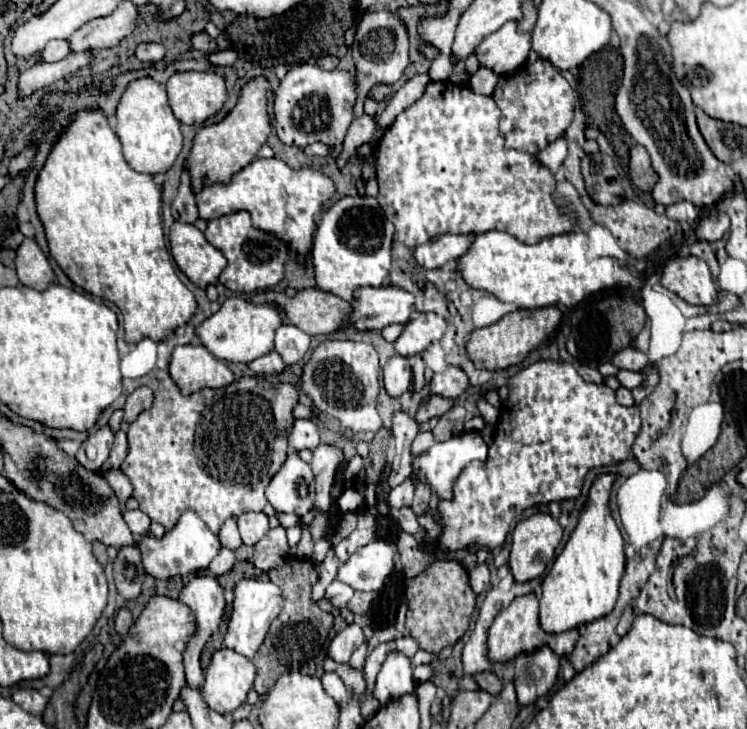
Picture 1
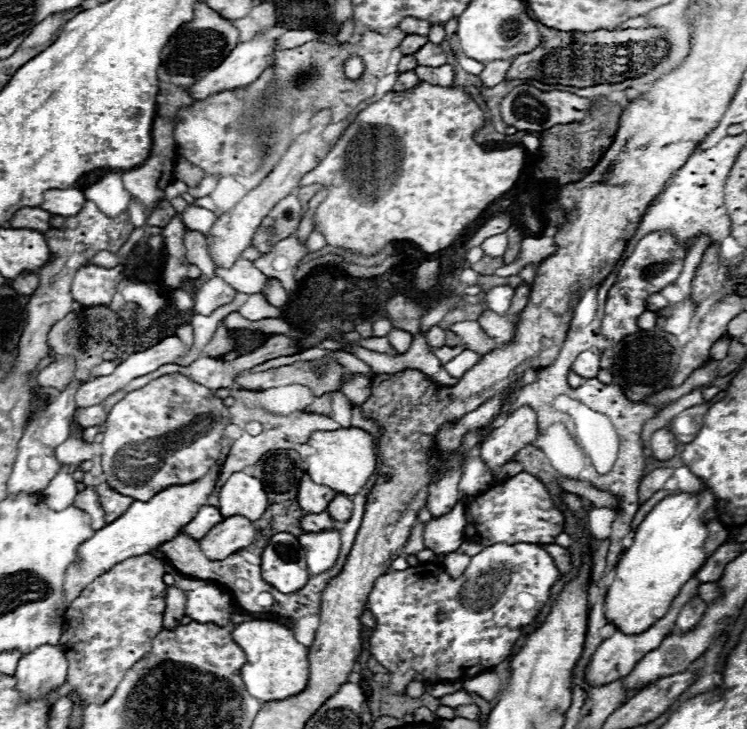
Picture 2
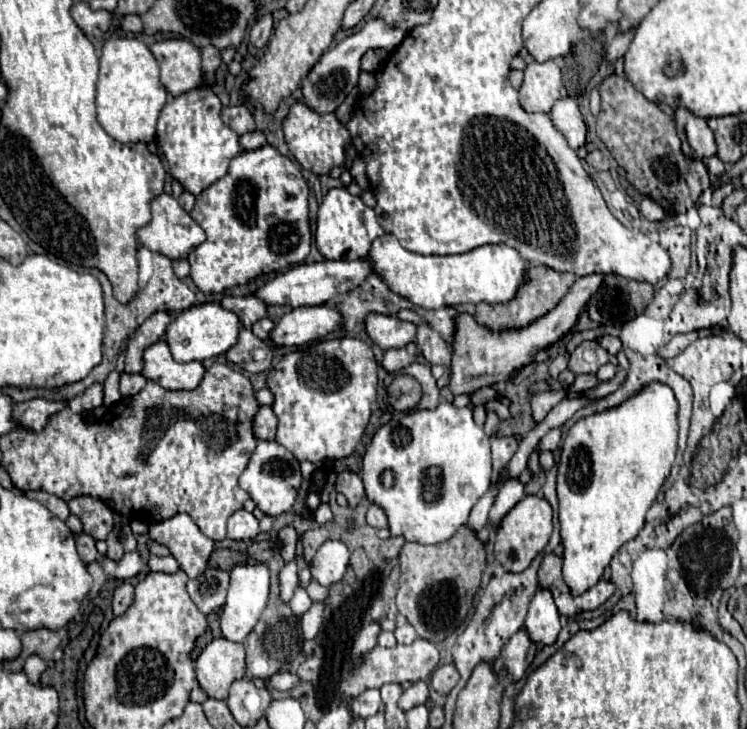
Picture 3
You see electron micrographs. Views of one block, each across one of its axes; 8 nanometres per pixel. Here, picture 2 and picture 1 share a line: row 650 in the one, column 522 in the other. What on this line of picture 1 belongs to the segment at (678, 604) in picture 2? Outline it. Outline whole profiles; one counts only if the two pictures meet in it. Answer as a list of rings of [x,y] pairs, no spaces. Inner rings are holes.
[[[526,594],[526,596],[514,598],[510,602],[510,606],[504,608],[496,616],[496,620],[494,620],[494,624],[490,626],[490,632],[488,632],[488,656],[492,660],[510,660],[516,654],[532,652],[542,644],[548,644],[558,656],[562,656],[562,654],[568,654],[568,652],[574,650],[576,638],[578,638],[576,628],[560,632],[560,634],[544,632],[542,626],[540,626],[540,620],[538,620],[538,598],[536,598],[536,594]]]

